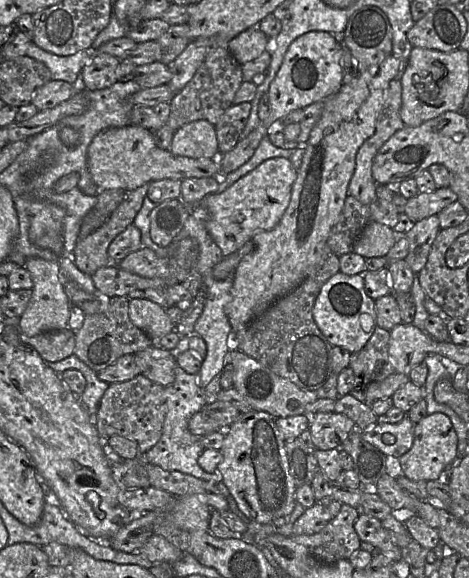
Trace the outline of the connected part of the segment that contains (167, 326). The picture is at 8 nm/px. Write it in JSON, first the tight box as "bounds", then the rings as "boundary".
{"bounds":[129,298,175,342],"boundary":[[[146,298],[130,299],[129,317],[153,342],[175,331],[175,325],[167,315],[166,309]]]}

